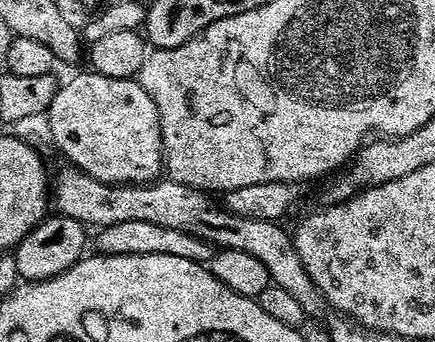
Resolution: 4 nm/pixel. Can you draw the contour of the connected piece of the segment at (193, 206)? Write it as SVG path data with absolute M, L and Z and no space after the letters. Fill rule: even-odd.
M64 164L60 171L54 174L54 206L59 213L70 216L74 220L84 223L88 228L99 228L109 226L110 224L122 224L122 220L147 220L149 224L162 224L164 228L178 228L182 232L190 232L202 240L212 243L213 247L223 248L225 250L241 250L250 252L250 256L258 256L262 264L266 264L269 279L275 285L286 288L298 304L302 304L305 315L320 314L326 310L326 303L322 292L310 280L302 260L298 256L298 248L292 242L292 234L284 231L279 221L270 219L248 219L246 216L240 216L230 211L216 202L211 193L206 190L199 190L186 184L178 184L171 178L164 176L155 182L146 182L143 184L113 184L103 182L94 176L90 176L85 170L77 170L71 164Z

